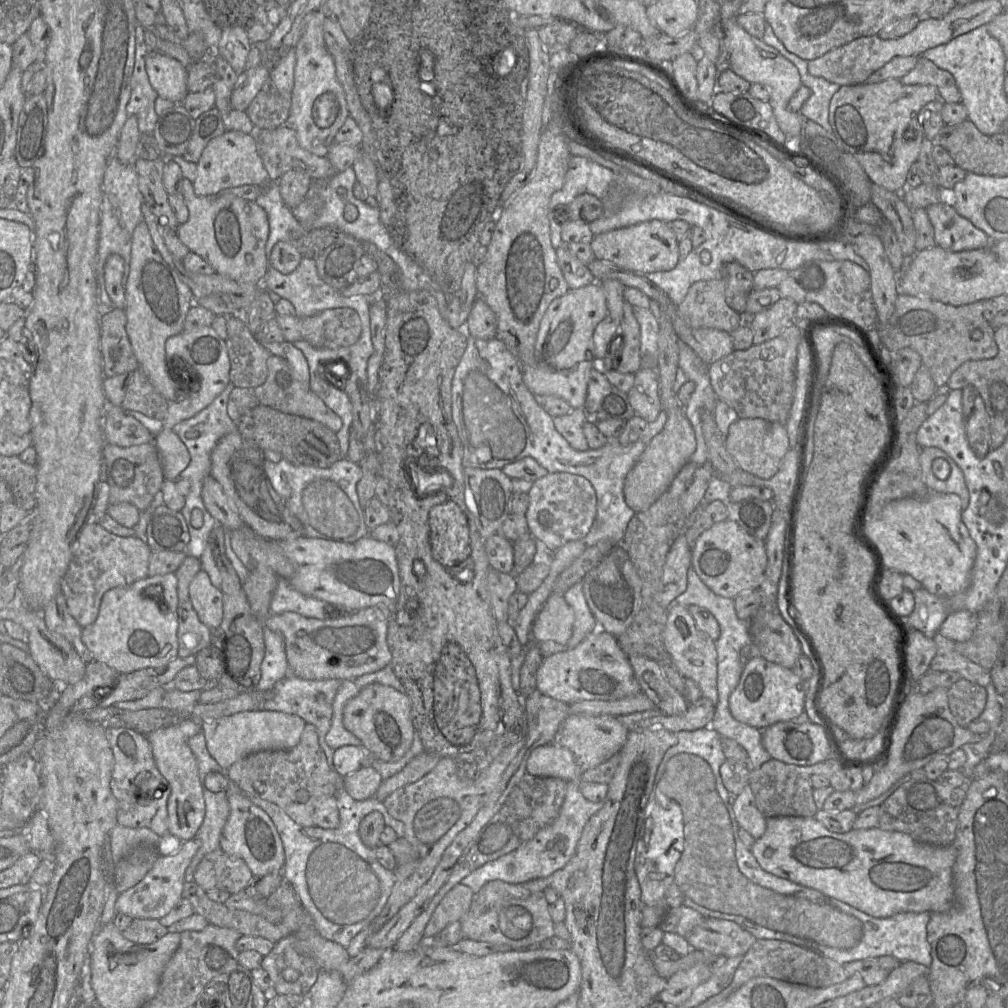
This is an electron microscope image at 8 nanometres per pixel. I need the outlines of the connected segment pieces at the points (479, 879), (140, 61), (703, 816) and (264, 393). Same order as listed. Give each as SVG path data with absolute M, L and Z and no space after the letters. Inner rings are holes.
M568 782L559 815L551 824L541 829L532 839L521 844L514 851L474 870L461 883L470 887L473 893L477 893L486 883L493 880L517 884L553 874L563 868L573 857L585 825L603 806L603 801L590 802L586 800L580 792L577 782ZM560 841L564 842L565 849L563 852L559 850Z
M137 24L135 38L135 62L130 79L130 99L127 114L137 118L138 130L142 135L152 135L158 115L155 112L157 92L150 85L145 67L145 57L150 51L144 40L146 28Z
M705 727L694 731L680 731L677 733L677 737L678 743L666 751L658 767L655 785L646 806L645 832L637 847L635 872L640 884L641 900L644 905L667 905L669 908L685 905L698 911L704 917L735 922L741 928L751 933L756 939L786 941L817 952L841 965L852 961L875 959L880 956L891 956L897 959L900 963L913 961L930 969L932 963L931 946L927 941L926 930L930 919L930 913L907 912L895 914L888 918L875 918L849 906L844 902L828 897L817 890L801 886L783 878L779 878L763 870L753 856L751 849L748 849L739 837L740 826L734 816L732 808L733 803L730 801L730 793L727 791L721 780L720 767L726 760L722 750L721 735L711 727Z
M270 356L267 360L267 378L262 385L254 388L234 387L228 398L227 414L232 421L237 422L248 411L259 406L319 422L335 433L342 427L341 419L323 403L310 387L302 384L292 370L276 356Z

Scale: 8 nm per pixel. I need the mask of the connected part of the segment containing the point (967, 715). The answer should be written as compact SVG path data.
M960 679L948 689L949 709L962 727L967 727L984 711L987 702L985 687Z

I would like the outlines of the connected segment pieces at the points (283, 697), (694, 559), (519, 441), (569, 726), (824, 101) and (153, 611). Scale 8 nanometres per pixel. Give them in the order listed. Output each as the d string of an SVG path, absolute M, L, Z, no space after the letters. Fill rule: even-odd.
M287 675L270 690L265 691L267 697L259 710L279 711L296 715L307 724L315 726L319 745L325 754L320 740L324 741L323 739L325 739L325 735L330 728L333 700L342 681L340 679L307 680L294 675Z
M727 518L705 530L691 548L691 567L715 594L734 599L748 591L758 590L767 567L765 540L749 535L735 521Z
M468 336L467 347L452 379L451 397L452 418L463 446L462 465L464 468L502 469L506 465L522 458L532 457L550 473L567 472L585 477L596 491L597 514L589 533L584 538L570 541L554 551L553 556L551 556L549 575L540 587L529 595L527 604L522 610L519 620L515 623L518 639L522 646L525 647L532 639L532 627L535 619L547 598L553 592L558 576L589 547L601 540L623 542L628 524L636 514L625 500L625 478L645 450L647 444L663 429L667 421L667 413L665 410L661 410L657 419L648 423L640 438L632 444L622 445L617 439L609 439L604 446L597 449L575 450L556 429L553 417L542 408L536 397L529 391L523 381L520 361L498 337L483 340Z
M569 714L562 723L556 742L573 753L577 765L582 772L585 772L620 753L628 735L629 730L619 721L618 717Z
M765 22L762 41L778 51L778 53L791 62L798 70L801 84L810 89L811 95L801 107L799 113L810 121L813 121L824 128L832 131L829 124L829 104L833 95L840 86L831 83L824 78L814 77L808 73L808 61L788 52L783 44L775 36L771 26Z
M174 573L146 576L134 583L114 587L104 593L96 620L82 628L81 638L94 660L105 663L119 674L160 667L178 657L177 577Z

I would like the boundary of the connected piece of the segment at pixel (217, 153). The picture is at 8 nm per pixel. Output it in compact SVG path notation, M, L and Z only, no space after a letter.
M226 130L207 144L196 165L197 176L193 188L197 196L216 195L225 189L246 184L263 186L269 182L269 174L258 152L255 133Z

